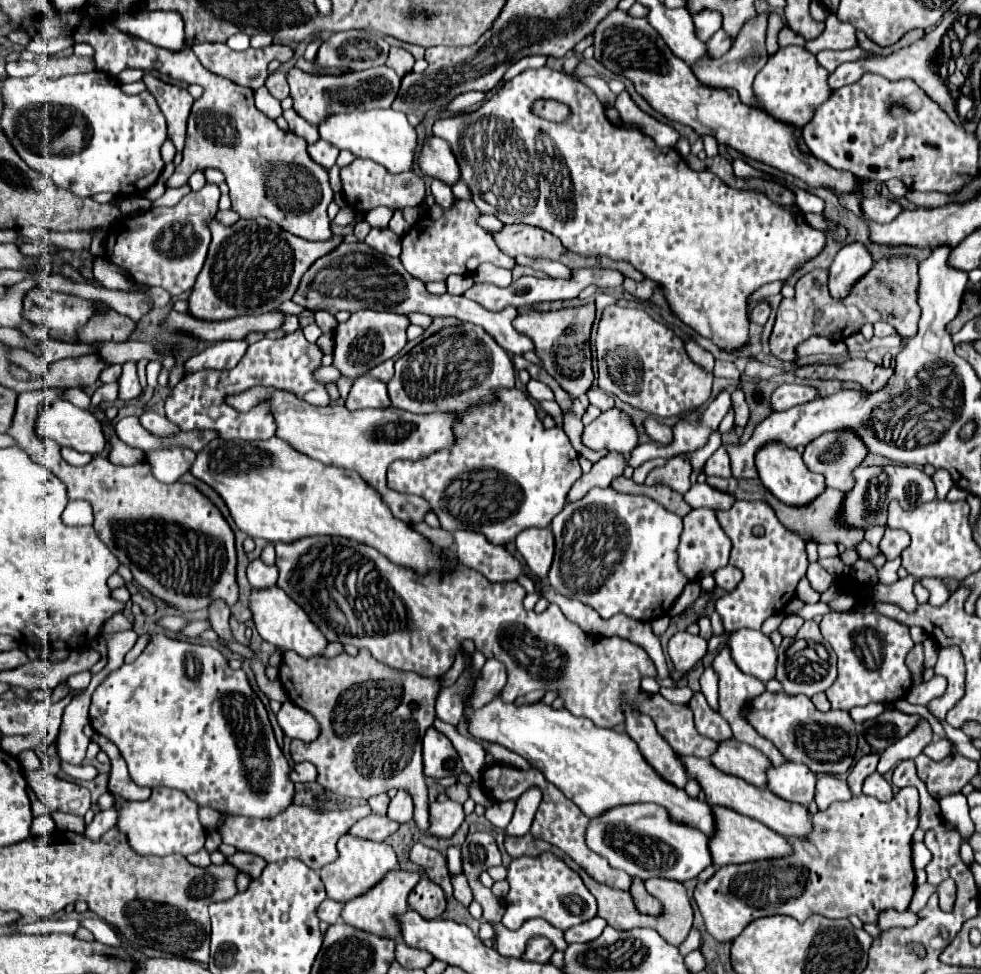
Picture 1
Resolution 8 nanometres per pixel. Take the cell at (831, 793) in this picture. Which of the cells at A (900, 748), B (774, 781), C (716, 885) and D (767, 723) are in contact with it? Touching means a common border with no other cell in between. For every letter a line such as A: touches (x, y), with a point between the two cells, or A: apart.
A: apart
B: touches (814, 788)
C: touches (836, 801)
D: touches (827, 774)

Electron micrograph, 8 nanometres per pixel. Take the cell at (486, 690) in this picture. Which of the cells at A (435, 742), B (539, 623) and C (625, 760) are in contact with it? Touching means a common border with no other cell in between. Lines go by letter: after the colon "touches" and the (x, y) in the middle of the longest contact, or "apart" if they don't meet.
A: apart
B: touches (505, 671)
C: touches (481, 707)

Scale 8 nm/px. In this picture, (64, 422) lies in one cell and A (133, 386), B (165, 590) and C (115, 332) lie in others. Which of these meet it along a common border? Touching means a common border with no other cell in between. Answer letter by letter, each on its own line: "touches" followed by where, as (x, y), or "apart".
A: apart
B: touches (36, 421)
C: apart

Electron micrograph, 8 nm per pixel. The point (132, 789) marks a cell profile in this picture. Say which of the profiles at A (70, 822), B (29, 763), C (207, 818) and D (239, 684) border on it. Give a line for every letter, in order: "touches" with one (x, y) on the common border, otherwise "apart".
A: apart
B: apart
C: apart
D: touches (123, 759)

